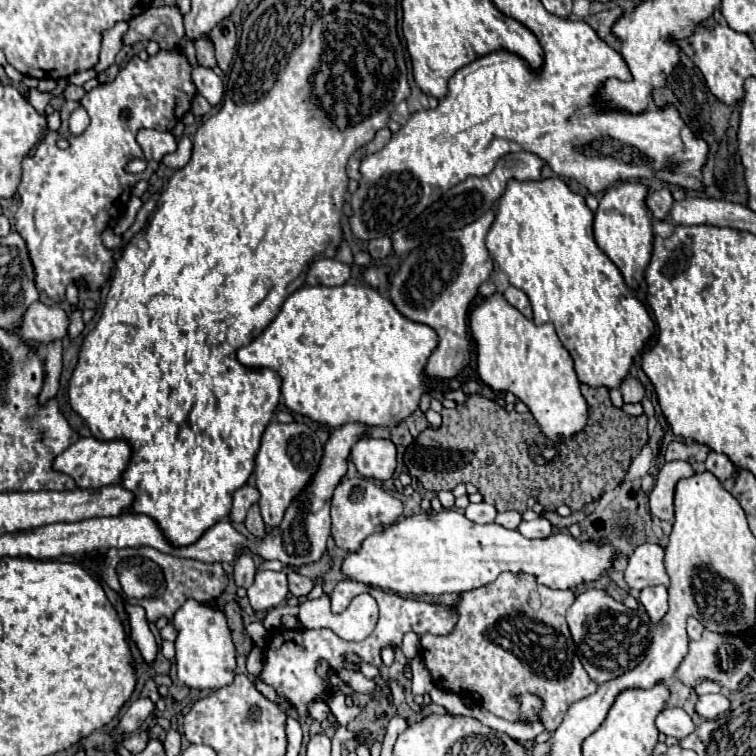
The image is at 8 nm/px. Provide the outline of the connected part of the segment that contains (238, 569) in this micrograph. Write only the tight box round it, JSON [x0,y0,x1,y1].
[233,554,255,588]

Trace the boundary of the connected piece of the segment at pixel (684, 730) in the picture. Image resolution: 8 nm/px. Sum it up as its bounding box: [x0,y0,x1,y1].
[655,708,695,740]

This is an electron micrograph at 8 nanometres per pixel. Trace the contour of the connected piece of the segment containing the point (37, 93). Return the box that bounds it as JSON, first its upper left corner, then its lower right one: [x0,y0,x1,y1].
[29,88,51,114]

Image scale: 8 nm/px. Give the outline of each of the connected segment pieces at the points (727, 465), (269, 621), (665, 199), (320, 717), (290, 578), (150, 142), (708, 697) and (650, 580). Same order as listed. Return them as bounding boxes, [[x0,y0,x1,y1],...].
[[705,452,735,482],[262,604,299,631],[645,188,673,220],[308,702,331,722],[287,574,313,596],[135,130,177,160],[695,694,729,720],[625,544,669,590]]

